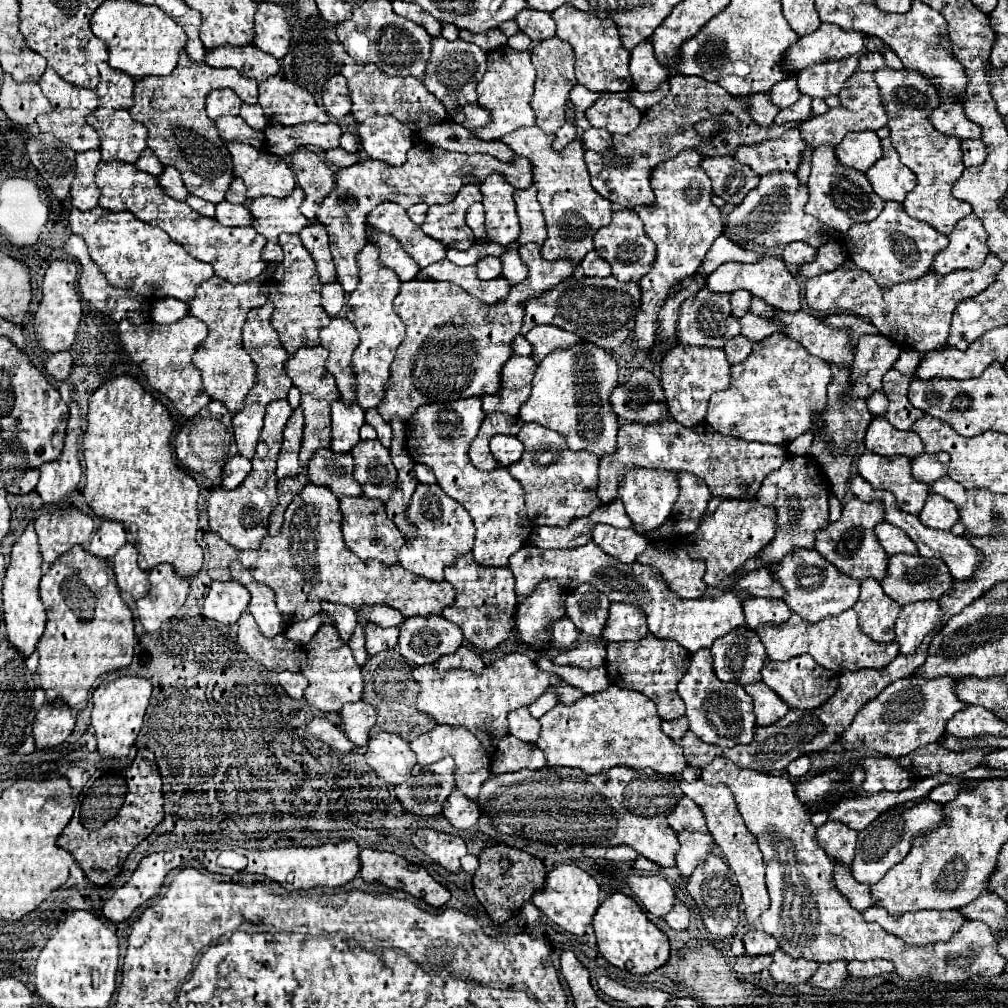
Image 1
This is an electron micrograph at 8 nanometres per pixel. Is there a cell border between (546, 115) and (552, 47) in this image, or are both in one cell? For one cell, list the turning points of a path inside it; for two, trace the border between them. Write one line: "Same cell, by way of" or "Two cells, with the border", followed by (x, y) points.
Same cell, by way of (543, 97)

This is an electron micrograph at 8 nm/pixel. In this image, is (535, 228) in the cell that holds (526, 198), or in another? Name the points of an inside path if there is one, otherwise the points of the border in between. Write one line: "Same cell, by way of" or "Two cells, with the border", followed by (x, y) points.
Same cell, by way of (526, 215)

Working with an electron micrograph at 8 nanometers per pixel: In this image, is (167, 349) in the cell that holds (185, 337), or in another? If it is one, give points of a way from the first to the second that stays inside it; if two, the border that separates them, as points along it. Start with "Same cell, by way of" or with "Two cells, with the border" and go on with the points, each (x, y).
Same cell, by way of (177, 339)

